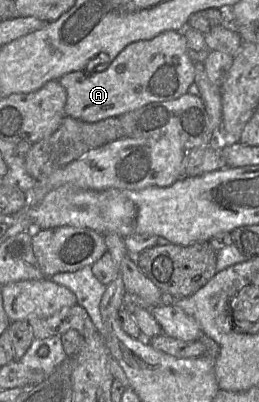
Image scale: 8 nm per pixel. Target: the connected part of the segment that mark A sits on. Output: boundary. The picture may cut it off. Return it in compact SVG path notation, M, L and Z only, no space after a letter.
M170 30L150 40L140 40L127 45L102 72L76 71L64 75L58 81L65 88L66 117L94 123L141 108L154 102L170 101L186 94L195 79L195 62L187 52L187 41L182 31Z

